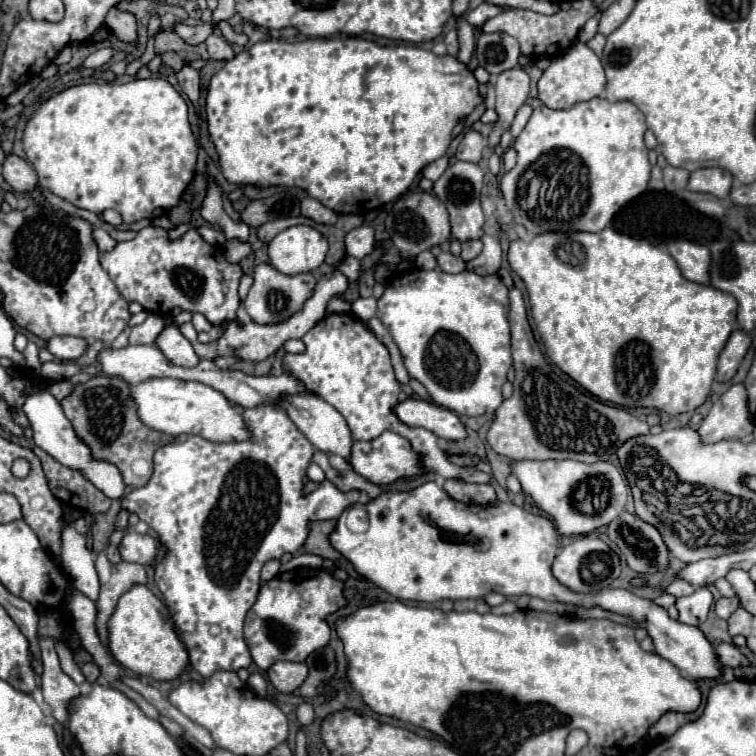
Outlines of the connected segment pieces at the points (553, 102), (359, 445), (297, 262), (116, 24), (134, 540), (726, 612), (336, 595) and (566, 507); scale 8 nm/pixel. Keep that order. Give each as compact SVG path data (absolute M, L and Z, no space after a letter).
M575 42L563 54L551 60L549 68L543 72L543 76L537 82L537 92L539 92L537 96L551 110L567 110L579 102L601 96L603 88L605 88L605 72L601 60L587 44Z
M383 432L377 440L369 442L353 442L347 462L357 474L375 484L391 484L401 476L413 478L425 470L417 468L417 456L413 456L413 448L409 448L409 442L403 436L397 436L395 432Z
M291 226L269 242L269 262L287 276L319 268L327 254L327 238L311 226Z
M117 6L109 10L107 18L105 18L105 24L111 28L111 32L123 40L123 42L129 42L133 44L137 40L137 24L135 24L135 16L131 12L125 12L125 10L119 10Z
M129 530L123 534L123 538L119 542L119 554L127 562L149 564L153 560L159 560L165 554L165 550L149 534L137 534L137 532Z
M719 598L719 600L715 602L715 614L717 614L719 618L727 620L727 618L735 612L737 606L739 606L739 600L737 600L737 598Z
M299 568L283 572L265 582L259 590L257 602L251 606L245 618L245 642L251 650L253 662L263 672L277 660L303 662L309 652L315 652L329 642L331 628L327 626L325 618L345 604L343 582L333 578L331 570Z
M517 460L511 474L521 482L523 492L533 498L537 508L547 512L563 536L589 534L615 520L627 502L627 480L611 462L585 464L577 460Z

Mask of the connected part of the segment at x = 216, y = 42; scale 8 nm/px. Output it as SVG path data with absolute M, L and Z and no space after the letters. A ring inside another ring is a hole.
M211 34L211 36L205 40L205 44L207 44L207 50L209 50L209 54L211 54L211 60L231 60L231 58L235 56L233 50L231 50L231 46L229 46L229 42L223 40L223 38L217 36L217 34Z

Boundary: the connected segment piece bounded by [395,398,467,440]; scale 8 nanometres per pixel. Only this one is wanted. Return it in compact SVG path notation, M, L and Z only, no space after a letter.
M409 398L405 402L399 402L395 412L401 422L409 426L423 426L443 440L465 440L467 438L467 428L453 410L435 406L427 400Z

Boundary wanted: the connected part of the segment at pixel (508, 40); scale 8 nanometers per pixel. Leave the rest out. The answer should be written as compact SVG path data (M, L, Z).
M503 32L481 34L477 40L475 56L479 66L483 66L491 76L497 76L513 66L519 60L519 44L515 38Z

